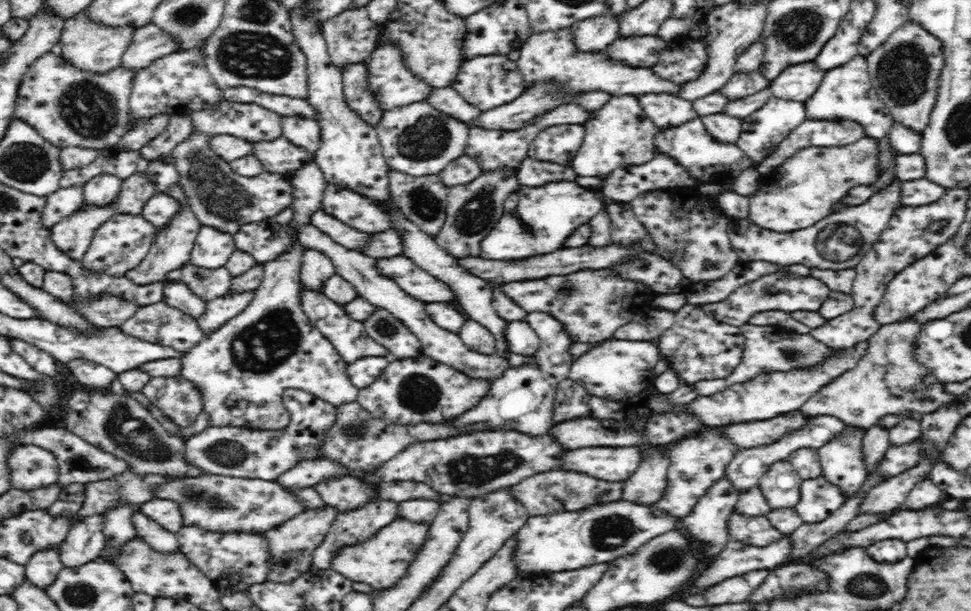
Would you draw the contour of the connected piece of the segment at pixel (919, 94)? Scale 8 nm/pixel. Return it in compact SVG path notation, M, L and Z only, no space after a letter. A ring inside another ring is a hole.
M909 18L884 44L865 57L871 84L893 114L894 122L923 135L935 106L938 78L944 65L942 43Z

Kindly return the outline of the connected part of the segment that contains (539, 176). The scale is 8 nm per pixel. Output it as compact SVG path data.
M527 156L516 171L518 180L524 186L544 186L550 182L576 182L578 176L571 166L544 163L532 156Z

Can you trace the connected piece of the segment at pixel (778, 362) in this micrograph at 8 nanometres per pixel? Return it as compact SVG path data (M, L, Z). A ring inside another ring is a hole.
M744 324L744 326L746 326L746 348L741 363L736 370L730 373L730 376L726 376L724 379L700 380L698 384L695 384L700 396L712 396L716 392L725 391L732 384L751 382L761 374L808 368L821 363L826 357L837 351L837 349L830 348L828 344L822 344L810 333L796 333L783 329L774 330L769 326L754 326L754 324ZM770 336L772 336L772 340L770 340Z

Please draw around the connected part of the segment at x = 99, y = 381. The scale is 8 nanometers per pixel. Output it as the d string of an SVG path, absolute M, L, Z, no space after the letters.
M84 358L71 360L65 365L70 369L78 383L90 391L110 390L112 382L118 376L113 370Z

